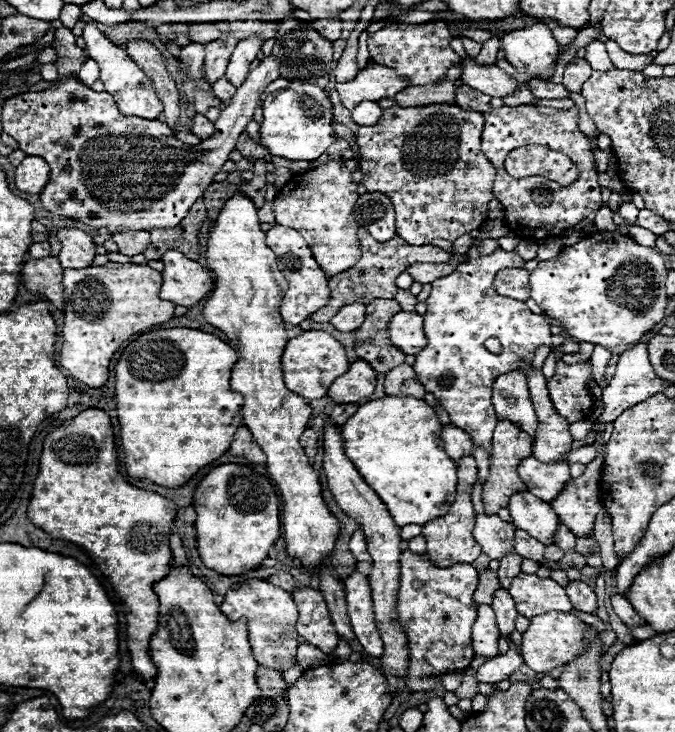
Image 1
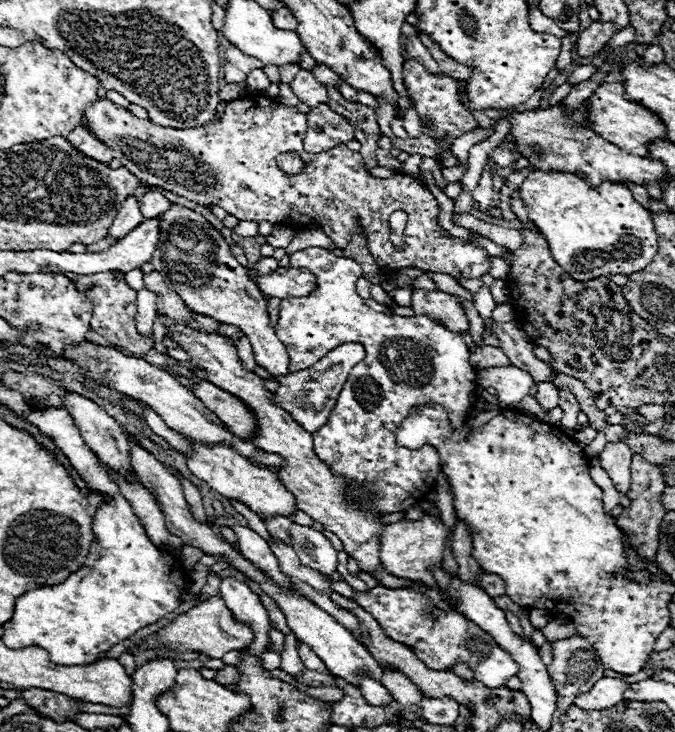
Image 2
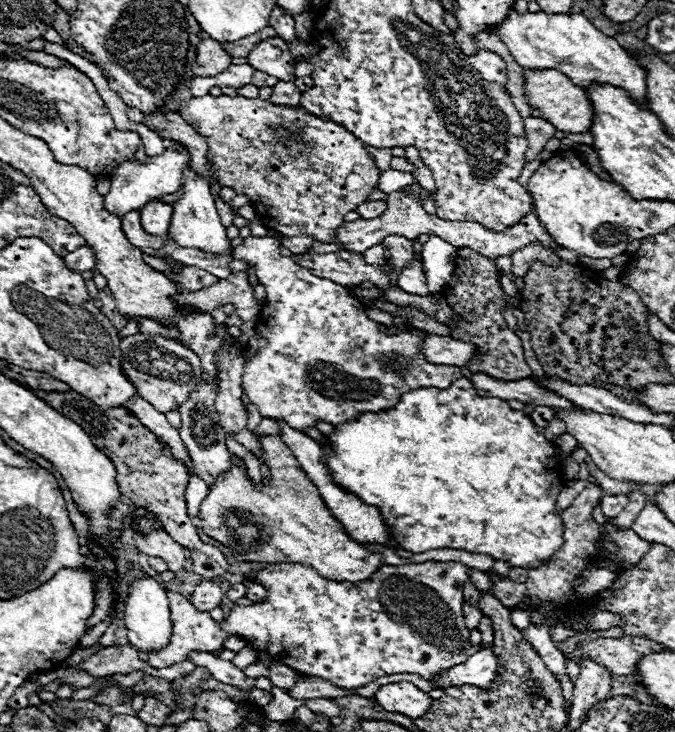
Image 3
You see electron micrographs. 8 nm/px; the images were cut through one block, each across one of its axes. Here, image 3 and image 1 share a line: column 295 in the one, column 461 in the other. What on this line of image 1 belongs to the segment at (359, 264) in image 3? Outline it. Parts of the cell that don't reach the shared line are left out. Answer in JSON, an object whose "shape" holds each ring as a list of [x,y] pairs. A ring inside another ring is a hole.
{"shape":[[[456,256],[454,260],[446,262],[446,264],[412,264],[406,268],[406,272],[420,284],[430,284],[432,280],[440,278],[440,276],[448,276],[448,272],[452,272],[452,268],[456,268],[456,264],[464,260],[464,256]]]}

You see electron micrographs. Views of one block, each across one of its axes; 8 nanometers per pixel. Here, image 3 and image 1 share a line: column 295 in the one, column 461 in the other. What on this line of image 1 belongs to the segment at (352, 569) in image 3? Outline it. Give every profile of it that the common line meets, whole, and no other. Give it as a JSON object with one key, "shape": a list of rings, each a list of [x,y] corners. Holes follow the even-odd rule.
{"shape":[[[462,456],[458,462],[458,486],[456,486],[456,500],[452,502],[450,510],[446,512],[446,516],[434,518],[430,522],[426,522],[422,526],[422,536],[426,538],[426,556],[438,566],[438,568],[446,568],[452,564],[472,564],[480,554],[482,548],[480,544],[474,540],[472,536],[472,528],[474,528],[474,518],[476,512],[472,508],[470,502],[470,492],[472,492],[472,484],[476,482],[476,460],[474,456]]]}

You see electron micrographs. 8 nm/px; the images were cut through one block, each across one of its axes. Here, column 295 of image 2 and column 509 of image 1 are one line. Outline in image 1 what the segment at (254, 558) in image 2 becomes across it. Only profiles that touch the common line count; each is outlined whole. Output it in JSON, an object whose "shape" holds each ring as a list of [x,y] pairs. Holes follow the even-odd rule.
{"shape":[[[520,572],[510,588],[508,588],[510,596],[516,602],[516,608],[522,616],[532,618],[532,616],[540,616],[544,612],[570,612],[572,604],[566,596],[566,590],[556,584],[554,580],[546,578],[538,578],[536,574],[524,574]]]}

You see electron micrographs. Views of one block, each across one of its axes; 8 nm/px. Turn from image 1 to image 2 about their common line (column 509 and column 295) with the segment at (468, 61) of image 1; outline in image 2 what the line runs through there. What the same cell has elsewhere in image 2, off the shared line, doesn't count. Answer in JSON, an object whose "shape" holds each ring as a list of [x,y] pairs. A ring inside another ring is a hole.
{"shape":[[[302,68],[302,70],[294,76],[294,80],[290,82],[290,90],[300,98],[300,102],[308,104],[310,108],[312,108],[314,104],[322,104],[322,102],[328,100],[326,88],[312,76],[312,72],[308,72],[308,70],[304,70],[304,68]]]}

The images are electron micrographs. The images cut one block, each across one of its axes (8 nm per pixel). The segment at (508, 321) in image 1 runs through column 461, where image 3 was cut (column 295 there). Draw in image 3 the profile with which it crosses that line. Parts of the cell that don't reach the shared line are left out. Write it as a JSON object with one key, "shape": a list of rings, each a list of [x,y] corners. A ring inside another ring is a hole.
{"shape":[[[248,236],[240,246],[232,250],[234,260],[242,260],[256,270],[258,280],[266,286],[266,300],[262,302],[260,316],[256,320],[256,330],[262,330],[260,336],[252,336],[246,344],[244,374],[242,374],[242,392],[258,408],[260,416],[284,418],[292,428],[304,430],[314,426],[318,420],[330,424],[342,424],[362,412],[378,412],[392,408],[404,392],[416,388],[448,388],[454,380],[462,378],[462,370],[456,366],[438,366],[428,364],[418,348],[422,330],[412,334],[386,334],[378,328],[378,322],[370,320],[364,312],[364,304],[348,292],[346,286],[340,286],[332,280],[318,278],[306,268],[294,264],[290,256],[280,256],[278,238],[274,236]]]}

